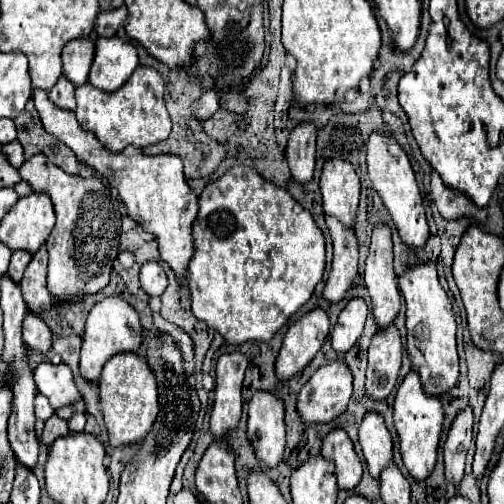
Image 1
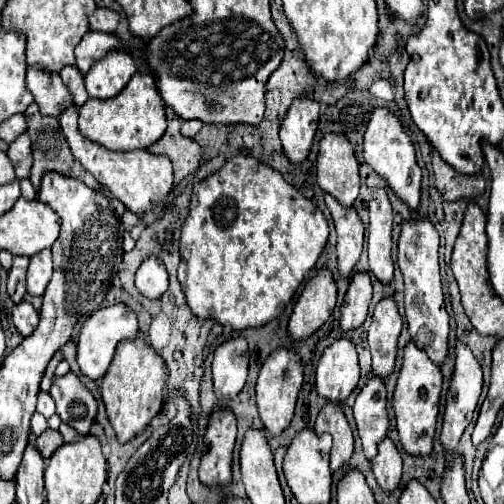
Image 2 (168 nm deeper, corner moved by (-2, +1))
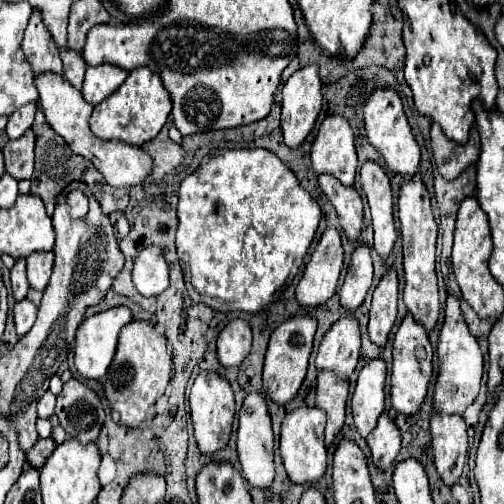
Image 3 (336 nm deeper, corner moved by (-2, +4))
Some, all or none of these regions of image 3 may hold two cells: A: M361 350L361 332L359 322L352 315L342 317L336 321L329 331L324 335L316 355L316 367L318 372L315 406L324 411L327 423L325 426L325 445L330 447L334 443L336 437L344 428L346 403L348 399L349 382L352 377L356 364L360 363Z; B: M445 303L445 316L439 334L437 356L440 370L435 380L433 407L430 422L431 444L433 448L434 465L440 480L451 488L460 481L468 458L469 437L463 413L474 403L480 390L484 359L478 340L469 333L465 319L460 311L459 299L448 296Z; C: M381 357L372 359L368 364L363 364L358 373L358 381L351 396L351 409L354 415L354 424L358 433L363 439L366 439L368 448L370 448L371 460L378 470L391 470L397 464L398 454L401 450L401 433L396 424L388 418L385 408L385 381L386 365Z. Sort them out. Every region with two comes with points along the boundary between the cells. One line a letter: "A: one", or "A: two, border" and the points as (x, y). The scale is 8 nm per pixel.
A: two, border (319, 372), (331, 371), (341, 379), (347, 380)
B: two, border (434, 412), (448, 414), (462, 415)
C: two, border (383, 411), (377, 418), (375, 426), (367, 435), (367, 438)

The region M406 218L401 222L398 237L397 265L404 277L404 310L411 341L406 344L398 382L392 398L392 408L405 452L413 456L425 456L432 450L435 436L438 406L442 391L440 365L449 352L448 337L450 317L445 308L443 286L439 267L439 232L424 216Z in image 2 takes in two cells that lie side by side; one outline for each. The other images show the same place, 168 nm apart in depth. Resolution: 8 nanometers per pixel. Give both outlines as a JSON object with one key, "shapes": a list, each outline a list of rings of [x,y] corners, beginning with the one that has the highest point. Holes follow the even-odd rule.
{"shapes":[[[[412,216],[412,220],[408,217],[401,222],[397,246],[397,265],[404,277],[405,286],[403,308],[406,312],[411,341],[414,341],[416,347],[424,350],[428,358],[440,367],[449,352],[450,317],[446,312],[443,286],[440,280],[439,228],[435,227],[427,217]]],[[[414,341],[408,342],[404,348],[399,373],[392,398],[399,441],[408,454],[425,456],[433,447],[443,376],[440,367],[428,358],[424,350],[417,348]]]]}

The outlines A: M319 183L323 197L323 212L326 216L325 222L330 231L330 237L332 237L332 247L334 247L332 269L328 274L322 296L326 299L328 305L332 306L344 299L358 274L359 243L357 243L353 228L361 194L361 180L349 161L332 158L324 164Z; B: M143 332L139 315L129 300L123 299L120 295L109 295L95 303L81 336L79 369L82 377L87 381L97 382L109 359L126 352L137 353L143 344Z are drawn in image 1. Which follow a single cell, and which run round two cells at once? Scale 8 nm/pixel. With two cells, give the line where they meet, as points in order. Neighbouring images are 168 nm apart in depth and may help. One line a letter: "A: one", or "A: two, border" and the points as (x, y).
A: two, border (326, 216), (333, 216), (339, 222), (352, 229)
B: one

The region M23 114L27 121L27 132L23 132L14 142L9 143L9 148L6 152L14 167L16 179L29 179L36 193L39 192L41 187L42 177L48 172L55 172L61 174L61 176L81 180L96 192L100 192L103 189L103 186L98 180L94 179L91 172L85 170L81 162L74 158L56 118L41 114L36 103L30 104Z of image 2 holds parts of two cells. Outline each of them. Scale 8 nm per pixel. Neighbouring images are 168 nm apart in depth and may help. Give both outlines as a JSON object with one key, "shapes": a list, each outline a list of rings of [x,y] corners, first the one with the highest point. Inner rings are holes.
{"shapes":[[[[36,103],[30,104],[23,114],[24,117],[26,117],[27,133],[30,135],[31,149],[33,152],[33,166],[31,168],[29,180],[32,182],[36,193],[39,192],[41,187],[42,177],[44,177],[48,172],[55,172],[61,174],[61,176],[68,176],[81,180],[81,182],[86,183],[90,189],[96,192],[100,192],[100,190],[103,189],[103,186],[98,182],[98,180],[94,179],[91,172],[85,170],[81,162],[74,158],[56,118],[41,114],[39,106],[36,105]]],[[[23,132],[14,142],[9,143],[6,154],[12,162],[16,179],[29,179],[33,166],[30,135]]]]}

